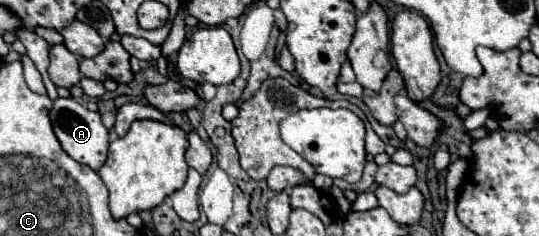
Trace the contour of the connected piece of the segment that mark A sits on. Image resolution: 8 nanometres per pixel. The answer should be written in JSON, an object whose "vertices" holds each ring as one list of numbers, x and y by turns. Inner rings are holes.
{"vertices":[[57,98,53,102,53,108,49,112,53,132,57,140,61,142,61,148,77,162,91,166,93,170,99,170,107,158,107,148,109,148,109,132,101,122,99,112,87,110,83,104,79,104,73,98]]}

